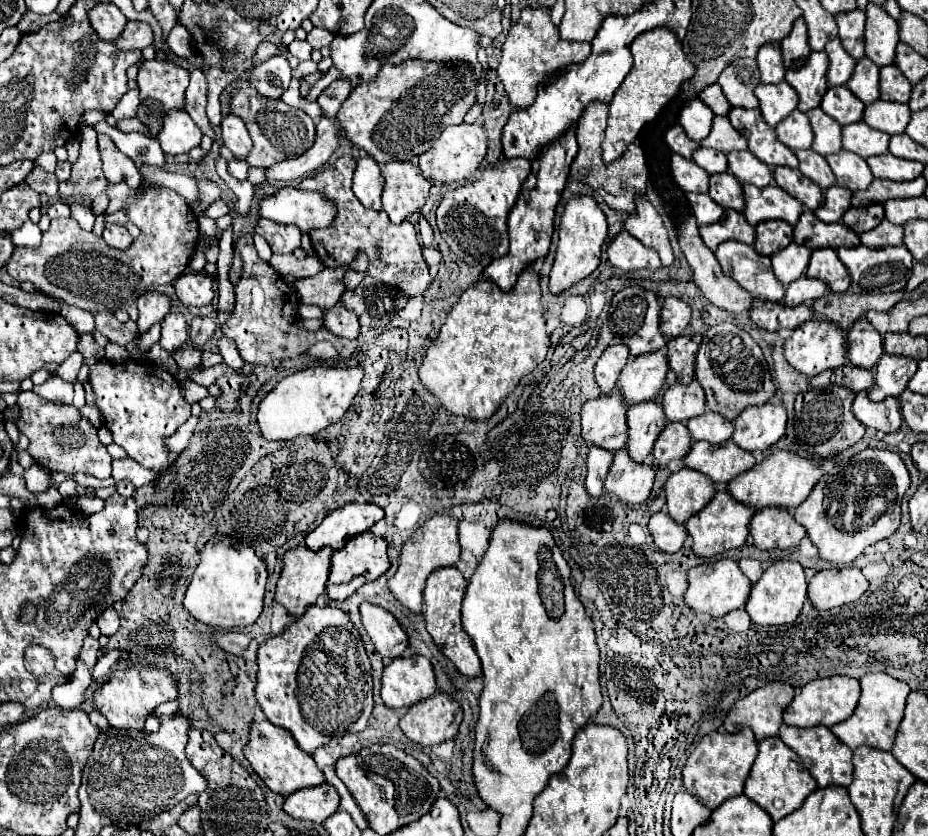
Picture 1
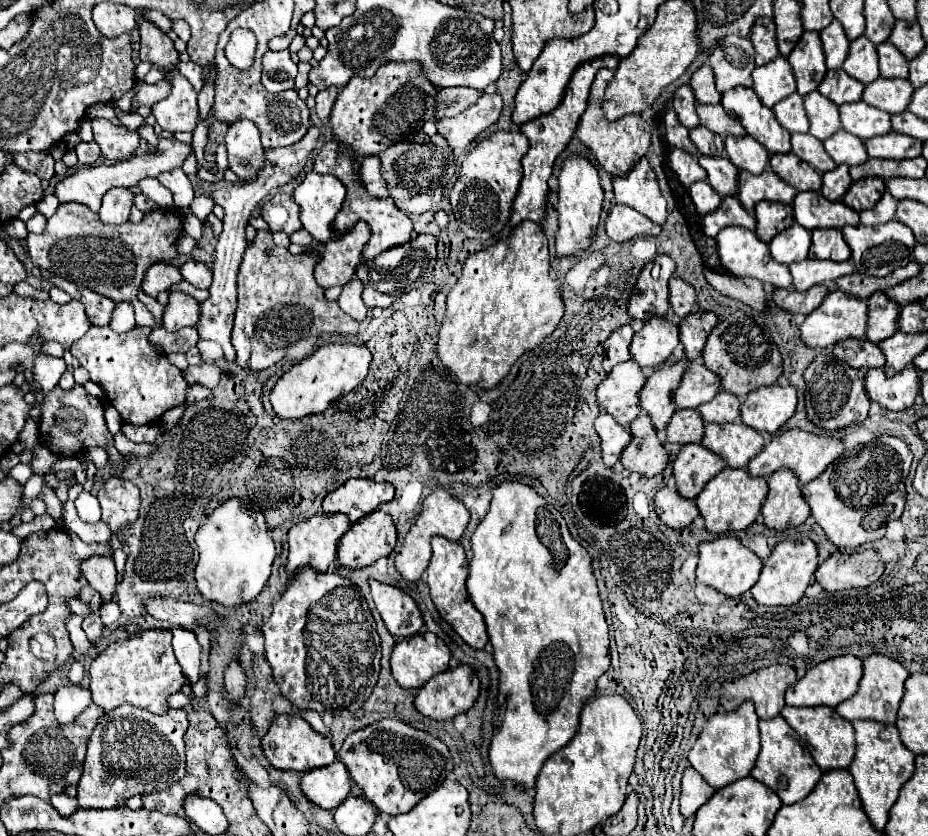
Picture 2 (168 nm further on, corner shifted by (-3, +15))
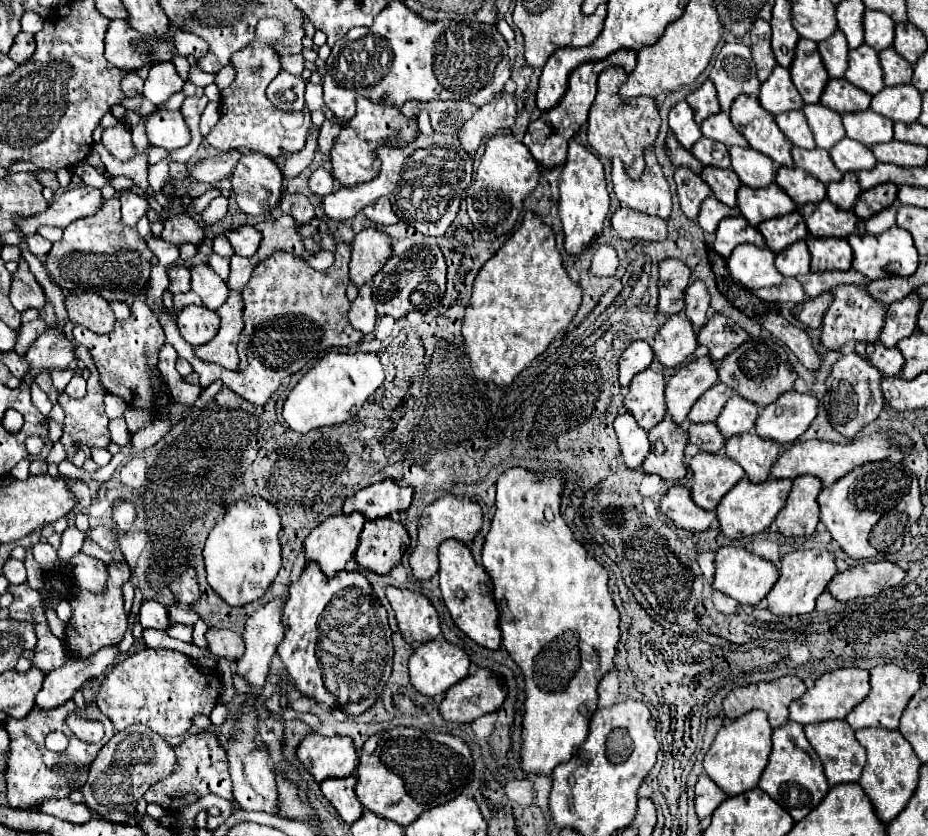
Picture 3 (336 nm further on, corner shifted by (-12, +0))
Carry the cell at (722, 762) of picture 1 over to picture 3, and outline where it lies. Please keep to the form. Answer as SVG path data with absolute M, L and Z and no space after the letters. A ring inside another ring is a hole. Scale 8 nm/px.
M749 711L739 719L723 725L705 755L703 769L709 779L713 779L729 797L741 795L749 789L755 789L761 773L769 761L771 753L771 727L763 711Z

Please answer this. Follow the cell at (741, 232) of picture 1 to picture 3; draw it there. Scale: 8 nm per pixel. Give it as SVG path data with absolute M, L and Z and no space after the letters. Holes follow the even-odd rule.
M725 217L715 231L713 249L721 257L727 259L731 255L731 251L741 243L751 243L751 245L757 245L757 247L765 247L763 235L755 227L751 227L743 217Z

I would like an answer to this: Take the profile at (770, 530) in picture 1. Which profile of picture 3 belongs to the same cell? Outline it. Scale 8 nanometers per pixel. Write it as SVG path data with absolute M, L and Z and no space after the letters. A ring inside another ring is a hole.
M813 475L793 479L793 489L787 497L787 503L775 519L781 535L805 537L815 533L815 527L819 523L819 505L817 505L819 491L821 481Z

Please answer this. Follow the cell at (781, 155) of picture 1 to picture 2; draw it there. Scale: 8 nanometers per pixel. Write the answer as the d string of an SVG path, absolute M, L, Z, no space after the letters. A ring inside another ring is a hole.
M740 86L740 88L730 88L728 92L722 94L722 106L724 106L724 110L726 110L730 116L734 116L736 120L740 120L740 124L744 126L744 130L746 130L754 140L758 140L762 146L766 146L768 152L772 152L772 154L784 152L784 154L786 154L786 152L790 150L790 132L778 124L772 108L766 108L766 106L760 102L760 98L756 96L756 92L754 92L752 88L744 88L744 86Z

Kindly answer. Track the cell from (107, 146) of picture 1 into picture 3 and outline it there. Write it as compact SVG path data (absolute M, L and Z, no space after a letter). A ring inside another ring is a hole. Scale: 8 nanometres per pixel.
M117 123L115 127L105 129L101 143L119 161L129 161L137 155L137 149L135 149L133 139L131 139L131 131L123 123Z

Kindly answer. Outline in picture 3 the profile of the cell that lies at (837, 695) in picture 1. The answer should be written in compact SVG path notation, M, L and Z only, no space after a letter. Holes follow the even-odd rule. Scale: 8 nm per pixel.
M837 669L831 673L825 673L821 679L815 681L811 689L805 691L805 695L791 703L791 719L807 725L807 723L821 723L829 719L845 719L853 707L857 707L871 691L869 685L869 671L865 669Z

